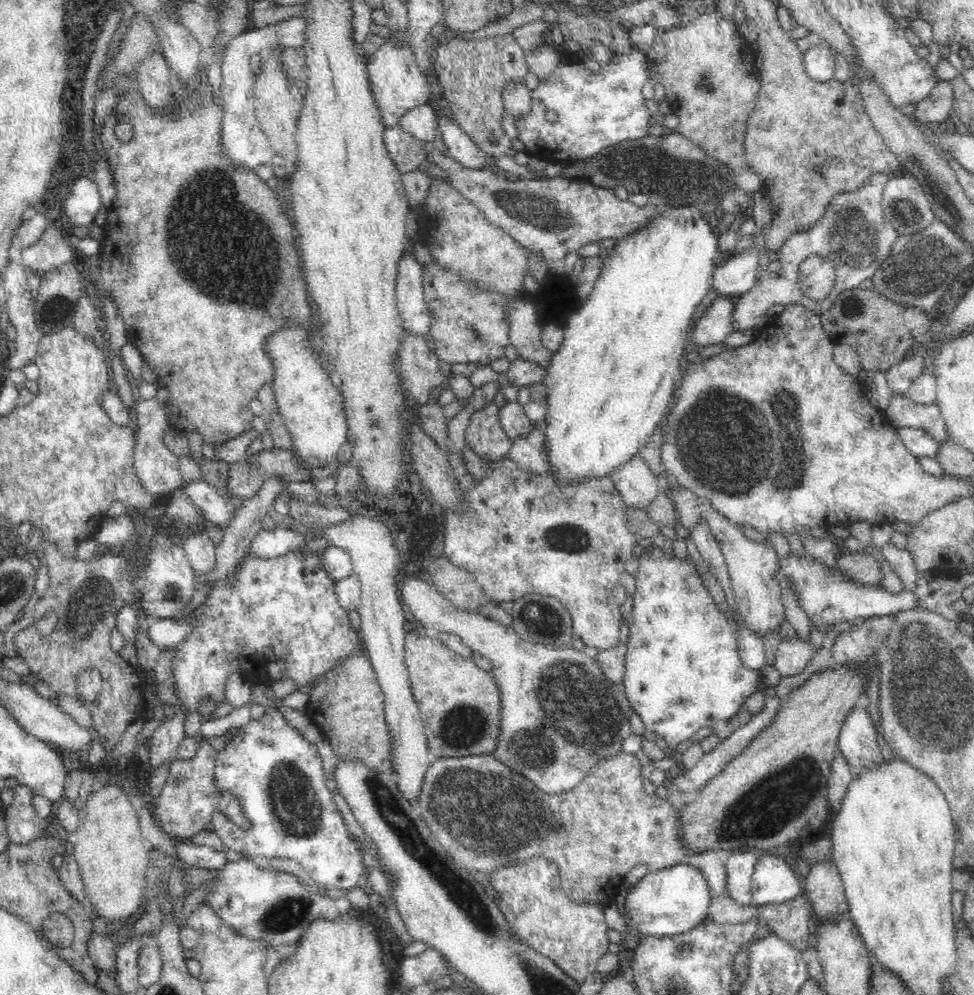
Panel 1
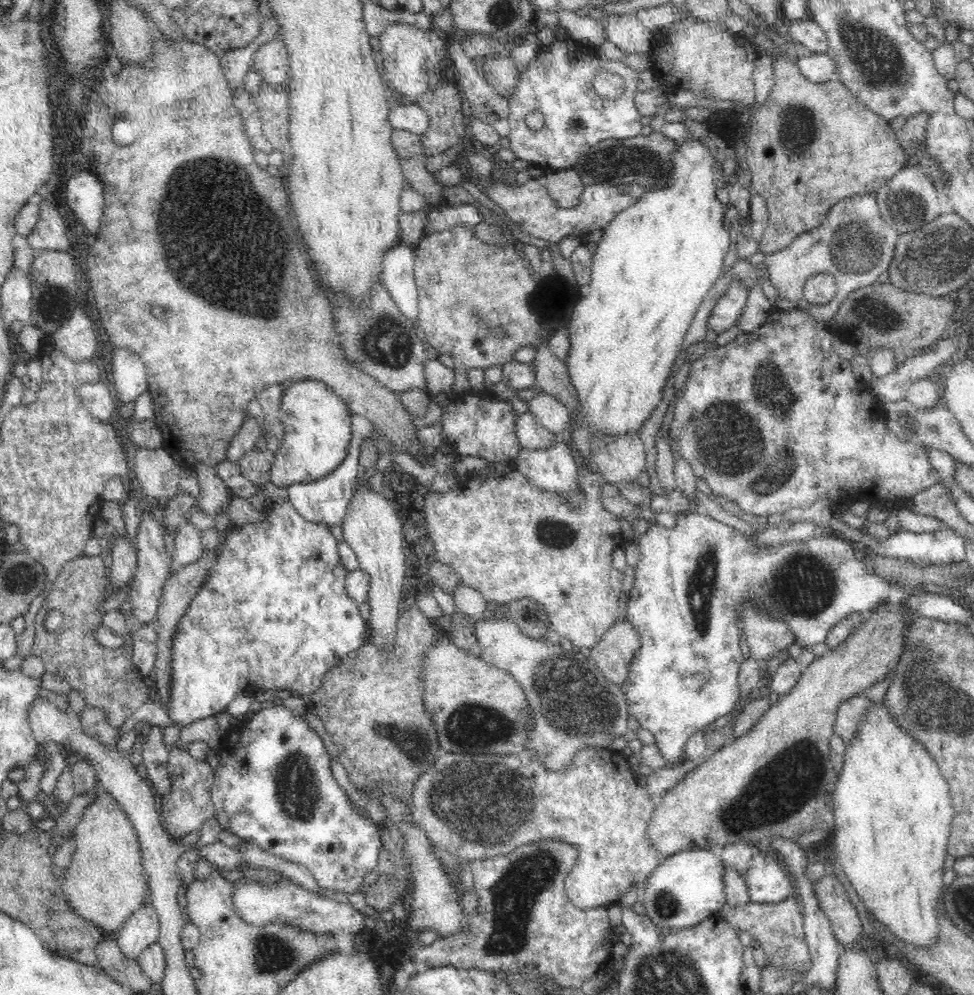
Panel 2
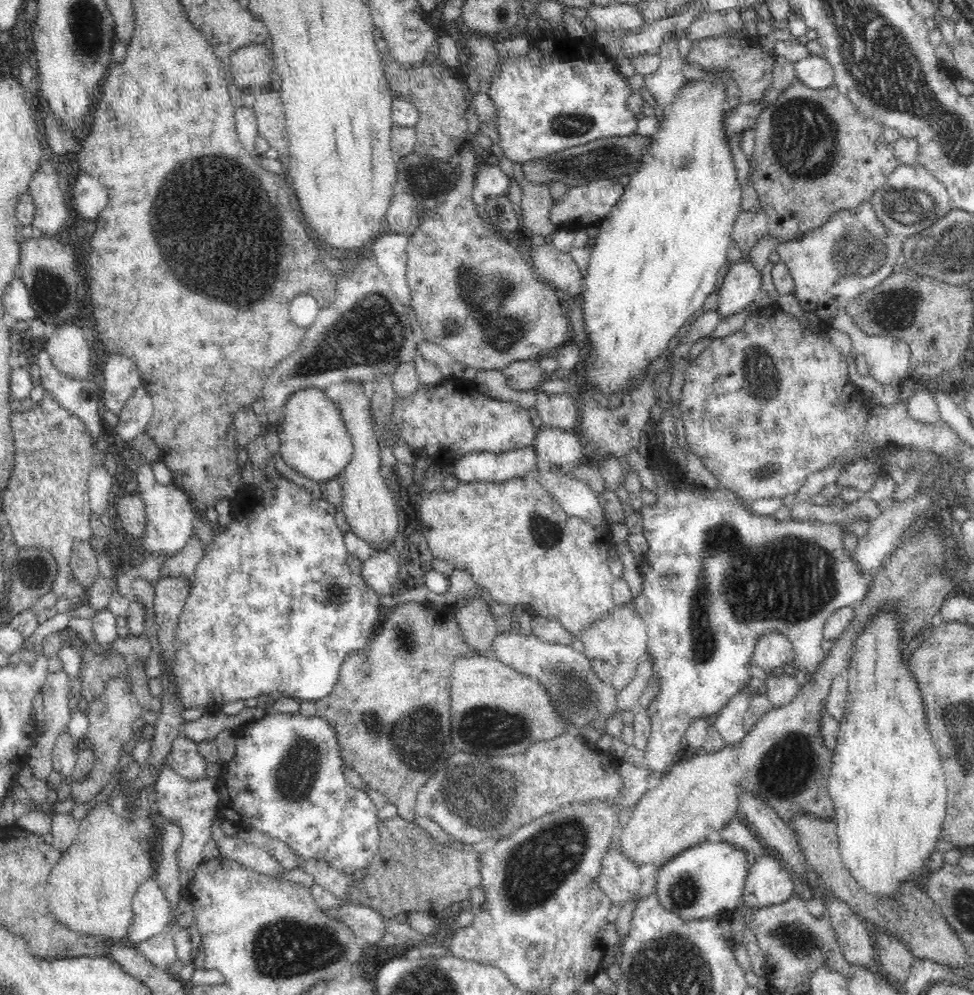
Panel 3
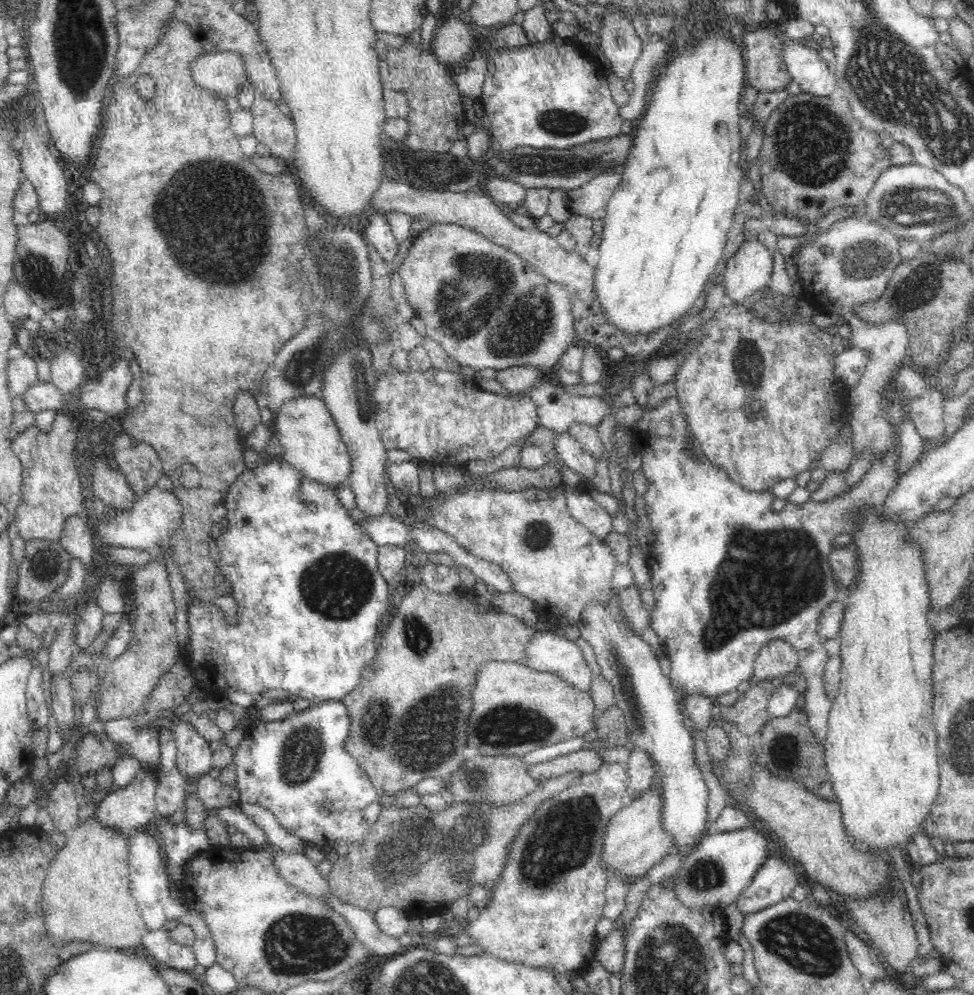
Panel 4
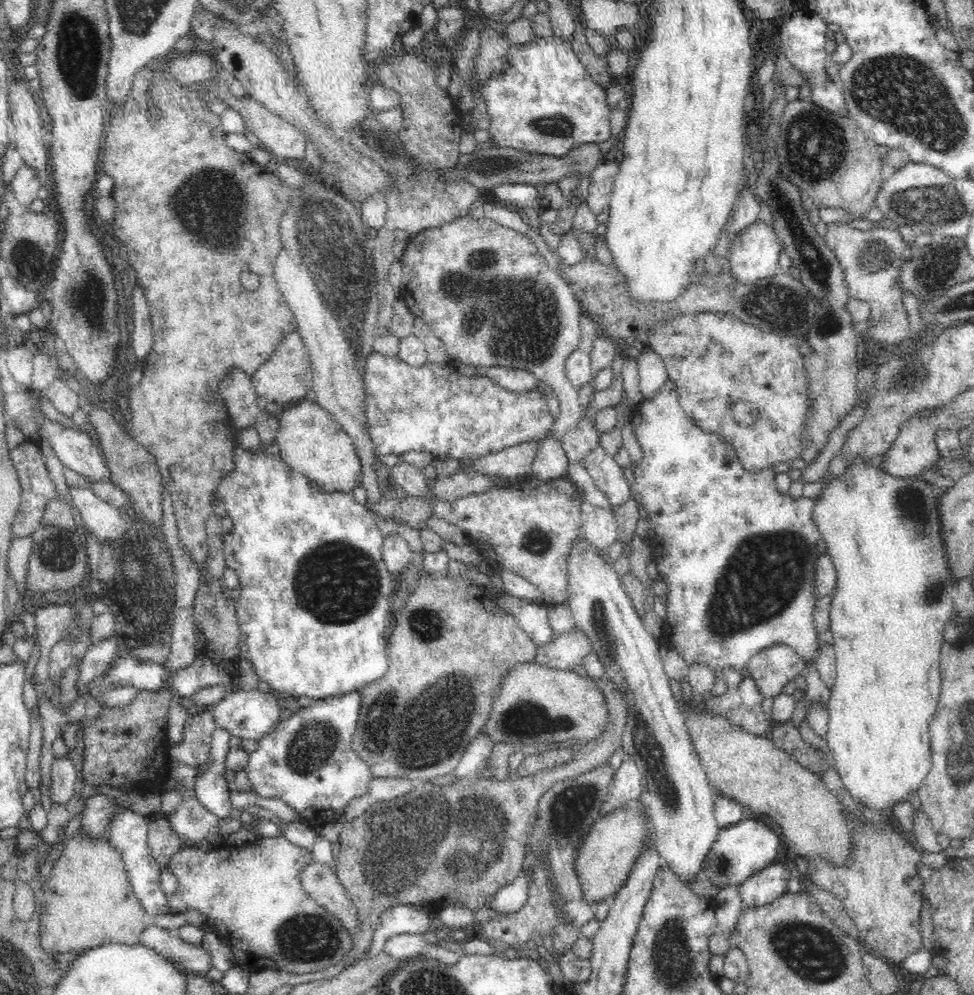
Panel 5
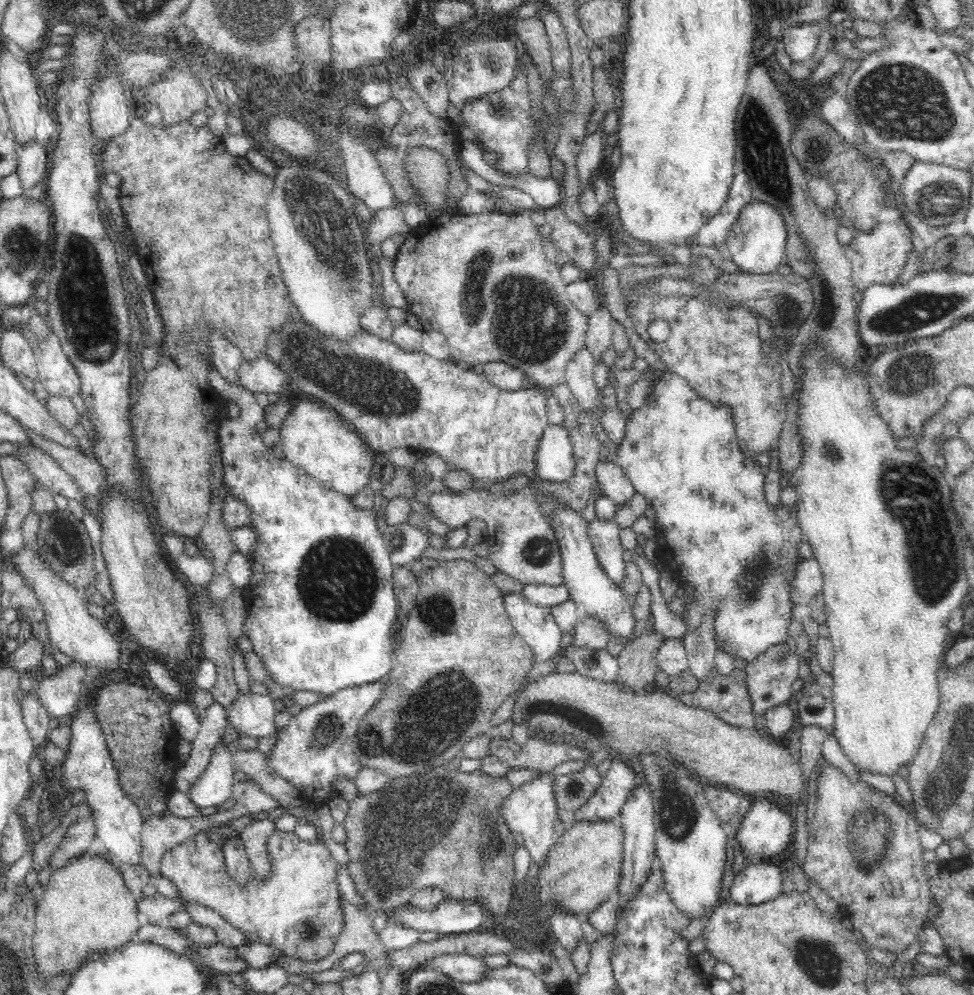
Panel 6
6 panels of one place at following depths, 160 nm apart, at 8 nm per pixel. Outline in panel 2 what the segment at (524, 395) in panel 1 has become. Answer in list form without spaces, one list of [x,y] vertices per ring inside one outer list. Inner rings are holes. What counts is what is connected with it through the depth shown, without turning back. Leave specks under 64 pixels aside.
[[[540,391],[527,404],[540,426],[552,434],[565,436],[572,421],[568,409],[555,396]]]

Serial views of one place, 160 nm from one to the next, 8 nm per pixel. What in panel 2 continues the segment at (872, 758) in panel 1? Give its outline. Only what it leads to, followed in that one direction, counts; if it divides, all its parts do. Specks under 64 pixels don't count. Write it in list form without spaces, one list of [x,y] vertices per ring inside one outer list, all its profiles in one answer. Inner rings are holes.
[[[864,694],[852,696],[842,702],[834,718],[833,732],[843,738],[846,744],[854,740],[854,734],[858,732],[858,722],[862,722],[864,714],[869,710],[869,700]]]

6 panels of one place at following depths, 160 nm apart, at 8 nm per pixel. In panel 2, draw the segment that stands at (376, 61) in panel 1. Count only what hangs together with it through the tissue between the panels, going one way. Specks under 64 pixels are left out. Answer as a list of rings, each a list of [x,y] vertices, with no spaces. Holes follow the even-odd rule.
[[[394,22],[394,24],[388,24],[384,28],[384,32],[379,36],[379,47],[382,55],[383,72],[380,76],[383,78],[385,86],[389,90],[389,94],[392,92],[398,92],[402,96],[400,102],[395,103],[391,101],[392,106],[396,104],[402,106],[402,104],[416,104],[416,100],[426,90],[428,90],[428,73],[430,70],[441,68],[446,61],[446,54],[448,54],[448,41],[444,41],[443,35],[435,28],[420,30],[411,24],[400,24]]]

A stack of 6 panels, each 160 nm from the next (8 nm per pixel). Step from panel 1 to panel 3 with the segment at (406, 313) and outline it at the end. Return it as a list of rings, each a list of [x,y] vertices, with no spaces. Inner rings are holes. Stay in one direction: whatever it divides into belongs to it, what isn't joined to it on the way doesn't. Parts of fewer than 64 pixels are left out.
[[[387,231],[380,234],[376,240],[372,240],[368,247],[382,274],[387,277],[395,297],[404,306],[411,306],[411,289],[406,277],[408,243],[409,237],[405,233]]]

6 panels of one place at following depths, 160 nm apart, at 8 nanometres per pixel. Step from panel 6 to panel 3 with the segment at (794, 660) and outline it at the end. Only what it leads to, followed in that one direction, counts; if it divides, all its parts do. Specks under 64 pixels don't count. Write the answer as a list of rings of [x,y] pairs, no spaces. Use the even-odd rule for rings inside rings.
[[[766,632],[756,642],[752,663],[771,675],[771,672],[777,668],[789,669],[794,659],[795,650],[786,636],[780,632]]]

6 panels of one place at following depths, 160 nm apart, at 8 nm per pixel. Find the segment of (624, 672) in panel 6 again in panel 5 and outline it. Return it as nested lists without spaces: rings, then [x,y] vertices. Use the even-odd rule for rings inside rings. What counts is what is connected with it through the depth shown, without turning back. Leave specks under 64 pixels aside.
[[[606,681],[603,690],[609,710],[606,728],[599,737],[580,744],[571,762],[532,777],[515,776],[512,780],[462,778],[442,786],[418,786],[390,802],[371,801],[365,813],[349,823],[342,824],[338,840],[341,850],[335,873],[358,911],[358,940],[354,944],[354,950],[362,952],[372,942],[379,918],[388,908],[399,905],[423,907],[424,904],[444,900],[446,903],[459,904],[476,912],[488,906],[491,896],[494,896],[499,888],[513,882],[523,870],[530,825],[535,818],[534,806],[542,794],[554,782],[570,780],[570,776],[582,775],[610,763],[613,752],[621,746],[628,701],[614,682]]]

